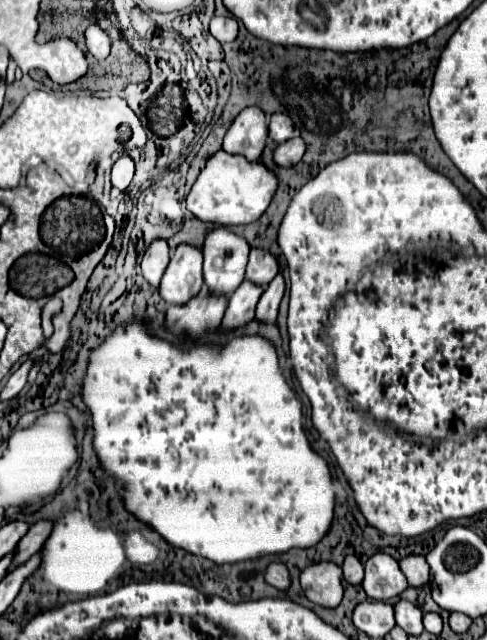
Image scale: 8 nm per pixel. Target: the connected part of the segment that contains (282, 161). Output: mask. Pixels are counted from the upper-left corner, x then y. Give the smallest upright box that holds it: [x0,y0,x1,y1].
[273,138,305,168]

